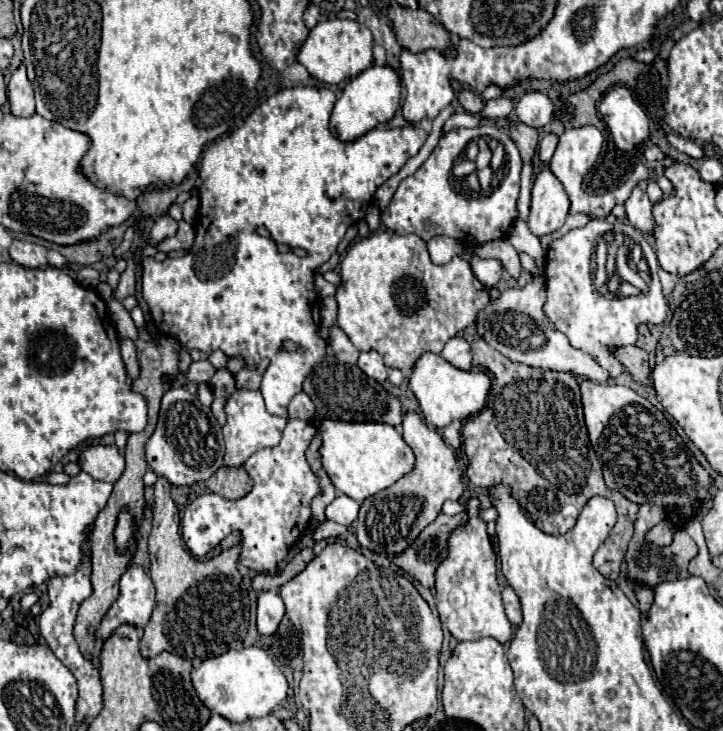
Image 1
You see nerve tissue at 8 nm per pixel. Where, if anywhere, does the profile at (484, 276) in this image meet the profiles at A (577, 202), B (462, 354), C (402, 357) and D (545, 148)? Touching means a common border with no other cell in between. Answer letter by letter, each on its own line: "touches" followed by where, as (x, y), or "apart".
A: apart
B: apart
C: touches (477, 277)
D: apart

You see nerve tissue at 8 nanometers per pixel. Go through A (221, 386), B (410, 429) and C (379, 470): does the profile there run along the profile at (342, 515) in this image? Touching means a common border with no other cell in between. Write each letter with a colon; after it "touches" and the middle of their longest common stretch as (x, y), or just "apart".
A: apart
B: touches (357, 514)
C: touches (349, 497)

